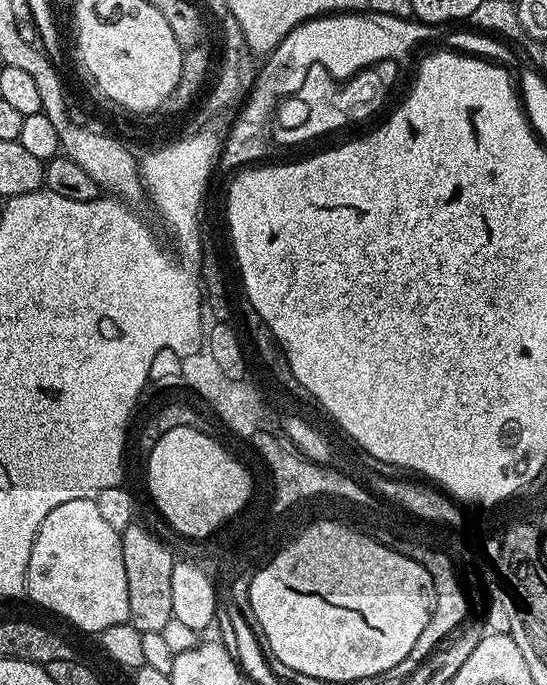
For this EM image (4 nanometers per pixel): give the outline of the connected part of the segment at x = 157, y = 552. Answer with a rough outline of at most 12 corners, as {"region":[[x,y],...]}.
{"region":[[144,528],[121,535],[130,622],[173,620],[172,552]]}

